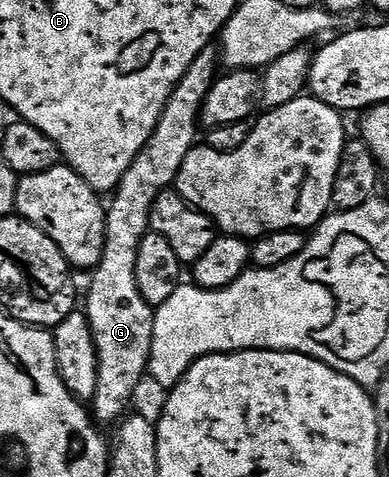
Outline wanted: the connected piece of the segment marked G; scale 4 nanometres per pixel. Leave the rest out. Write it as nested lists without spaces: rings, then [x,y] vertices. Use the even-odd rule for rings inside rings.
[[[210,44],[202,52],[198,52],[194,64],[186,68],[182,80],[178,80],[178,84],[170,92],[170,100],[166,100],[166,108],[162,108],[162,116],[150,140],[146,140],[142,152],[134,156],[134,164],[126,168],[122,180],[116,185],[111,195],[112,203],[109,201],[106,206],[106,240],[102,260],[96,265],[96,269],[91,271],[92,283],[88,286],[88,299],[85,302],[83,299],[82,302],[82,313],[88,317],[90,332],[94,338],[94,348],[98,354],[98,388],[90,403],[90,413],[93,419],[104,428],[108,428],[111,422],[119,423],[129,413],[128,405],[131,404],[132,397],[135,396],[136,389],[140,386],[140,381],[145,381],[148,373],[150,348],[154,336],[154,308],[146,300],[142,300],[142,292],[138,292],[138,280],[136,279],[138,244],[142,244],[142,240],[150,232],[148,221],[154,200],[162,191],[169,189],[175,183],[186,156],[190,156],[190,152],[198,145],[196,133],[199,132],[200,126],[202,127],[204,101],[218,77],[216,62],[218,66],[218,50],[215,45]]]

